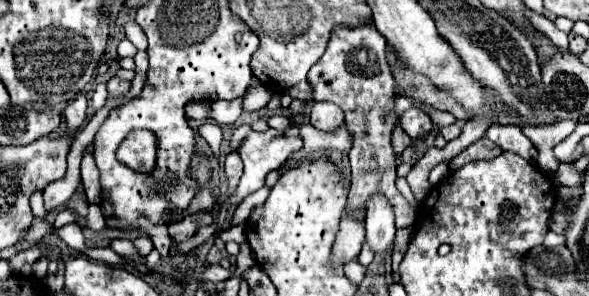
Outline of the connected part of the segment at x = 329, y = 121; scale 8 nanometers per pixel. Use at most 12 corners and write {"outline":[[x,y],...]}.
{"outline":[[314,103],[310,123],[320,131],[336,131],[344,125],[338,105]]}

